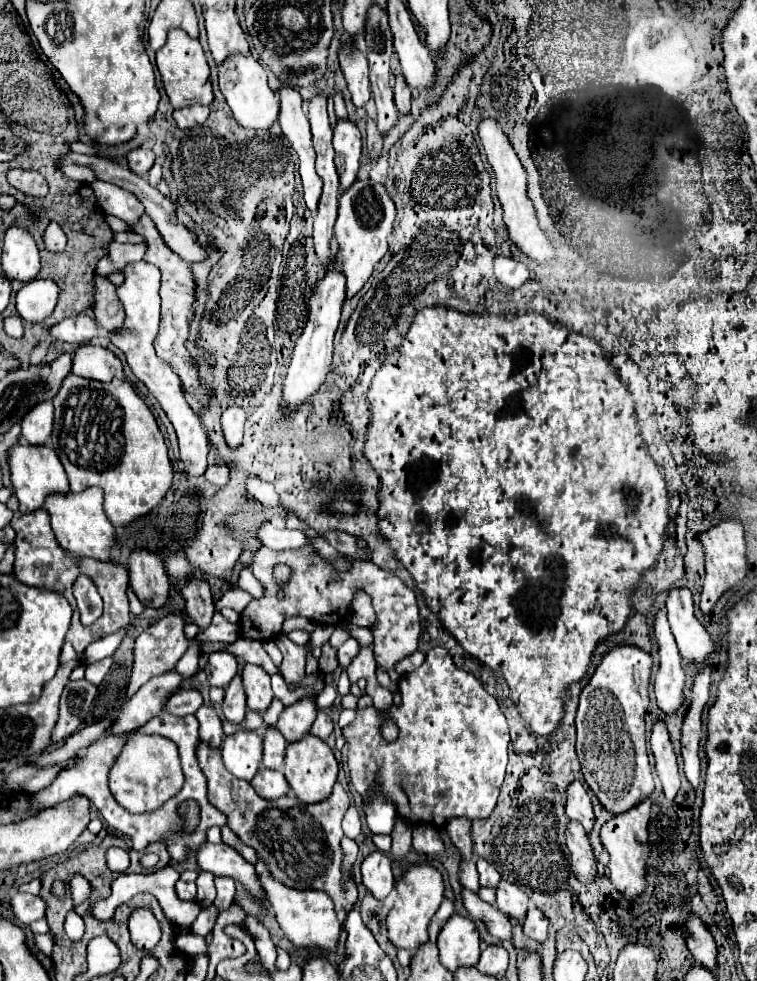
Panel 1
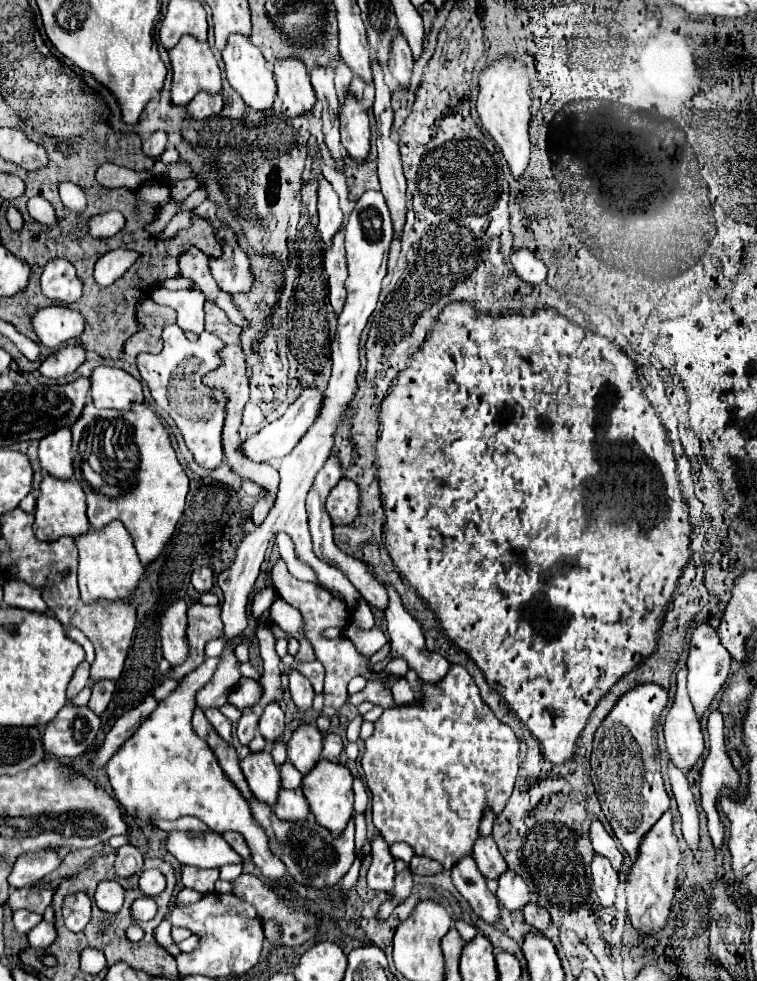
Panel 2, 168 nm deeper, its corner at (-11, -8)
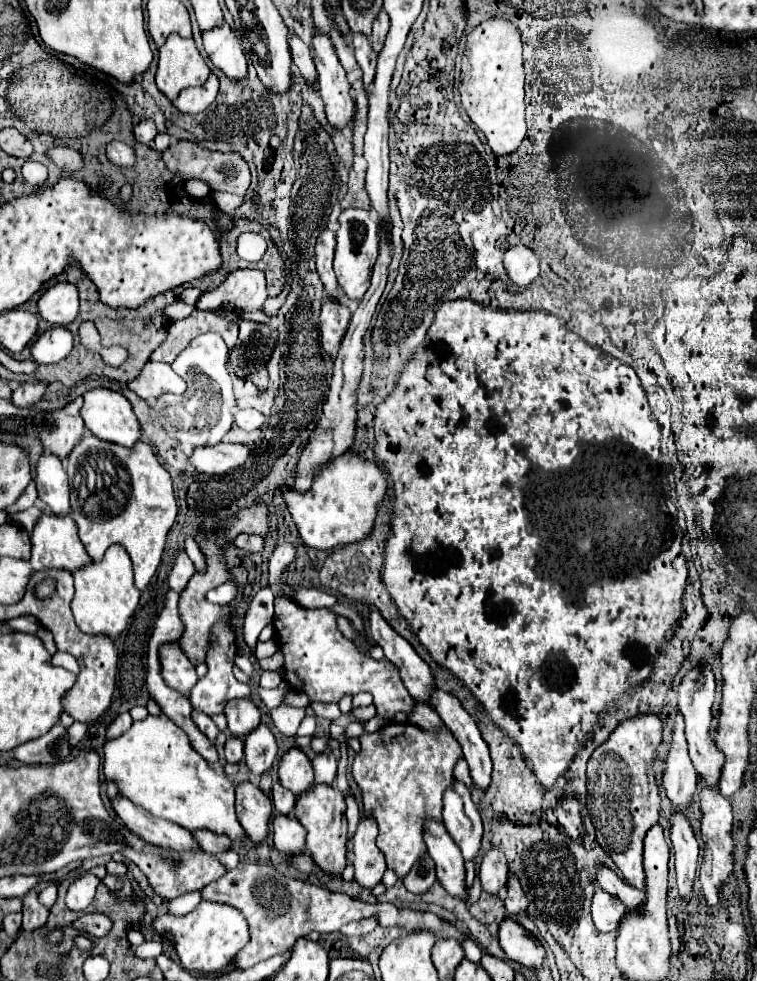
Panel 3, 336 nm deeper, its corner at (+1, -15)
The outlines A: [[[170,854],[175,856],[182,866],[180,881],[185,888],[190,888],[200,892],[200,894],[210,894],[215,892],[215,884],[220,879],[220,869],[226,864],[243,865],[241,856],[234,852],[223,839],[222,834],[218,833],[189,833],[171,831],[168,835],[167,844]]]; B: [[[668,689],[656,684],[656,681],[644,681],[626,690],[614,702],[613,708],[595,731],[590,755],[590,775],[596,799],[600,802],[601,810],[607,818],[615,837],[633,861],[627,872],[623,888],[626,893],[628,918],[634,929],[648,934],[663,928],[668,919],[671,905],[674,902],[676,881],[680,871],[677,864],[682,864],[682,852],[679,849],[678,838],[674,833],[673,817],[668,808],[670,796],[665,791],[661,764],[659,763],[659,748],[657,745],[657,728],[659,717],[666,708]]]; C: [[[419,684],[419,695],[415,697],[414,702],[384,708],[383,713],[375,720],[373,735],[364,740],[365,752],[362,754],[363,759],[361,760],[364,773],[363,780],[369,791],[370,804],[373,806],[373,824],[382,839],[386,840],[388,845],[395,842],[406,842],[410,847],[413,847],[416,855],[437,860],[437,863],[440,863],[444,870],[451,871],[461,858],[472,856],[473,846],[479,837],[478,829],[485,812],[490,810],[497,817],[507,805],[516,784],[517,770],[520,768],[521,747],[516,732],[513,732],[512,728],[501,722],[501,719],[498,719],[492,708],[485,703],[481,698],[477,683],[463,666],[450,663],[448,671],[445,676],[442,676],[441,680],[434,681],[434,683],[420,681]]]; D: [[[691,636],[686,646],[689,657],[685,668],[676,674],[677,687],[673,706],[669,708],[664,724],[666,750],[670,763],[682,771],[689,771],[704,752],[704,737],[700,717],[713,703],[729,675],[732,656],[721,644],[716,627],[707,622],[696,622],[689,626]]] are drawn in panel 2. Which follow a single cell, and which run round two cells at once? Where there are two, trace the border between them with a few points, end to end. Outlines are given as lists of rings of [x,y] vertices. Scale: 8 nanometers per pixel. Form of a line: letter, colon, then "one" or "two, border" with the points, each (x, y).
A: two, border (183, 865), (201, 868), (219, 869)
B: two, border (667, 809), (641, 837), (637, 848), (637, 855), (633, 861)
C: one
D: two, border (686, 665), (685, 687), (694, 710), (700, 716)

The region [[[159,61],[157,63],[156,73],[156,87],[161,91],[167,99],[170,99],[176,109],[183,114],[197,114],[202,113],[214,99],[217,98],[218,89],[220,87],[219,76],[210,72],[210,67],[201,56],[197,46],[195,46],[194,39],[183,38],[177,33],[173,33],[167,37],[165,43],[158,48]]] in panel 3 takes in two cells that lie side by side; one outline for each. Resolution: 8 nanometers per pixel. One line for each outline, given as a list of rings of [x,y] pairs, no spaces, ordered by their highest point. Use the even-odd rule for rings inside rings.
[[[177,33],[167,37],[165,43],[158,48],[159,61],[157,63],[156,87],[167,99],[174,101],[179,92],[185,88],[202,85],[209,76],[210,67],[201,56],[194,39],[183,38]]]
[[[209,72],[205,83],[181,90],[179,96],[172,102],[176,109],[183,114],[202,113],[217,98],[219,87],[219,76]]]

